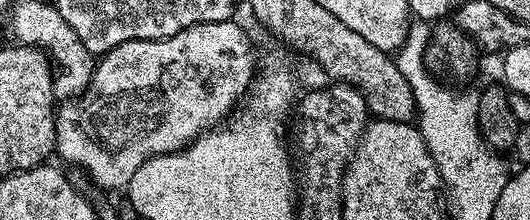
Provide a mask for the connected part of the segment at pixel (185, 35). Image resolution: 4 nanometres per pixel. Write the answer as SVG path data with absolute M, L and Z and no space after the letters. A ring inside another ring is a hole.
M230 19L192 25L174 37L128 41L104 54L96 62L86 89L56 110L56 156L82 169L99 188L124 190L143 163L164 153L176 153L202 133L222 124L248 94L255 76L253 45L235 22Z

